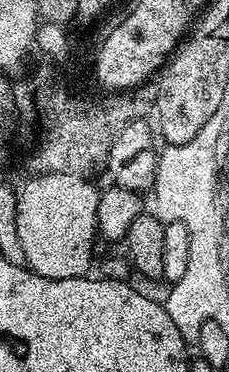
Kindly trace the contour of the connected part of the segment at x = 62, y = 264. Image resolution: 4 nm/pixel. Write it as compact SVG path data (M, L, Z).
M49 171L32 176L23 187L20 186L17 193L17 237L21 242L21 249L23 253L24 262L31 268L32 271L37 272L46 279L76 279L82 278L88 271L86 271L91 263L93 255L93 243L97 240L98 227L96 225L97 201L99 200L100 188L94 186L93 182L88 176L76 174L69 171Z

